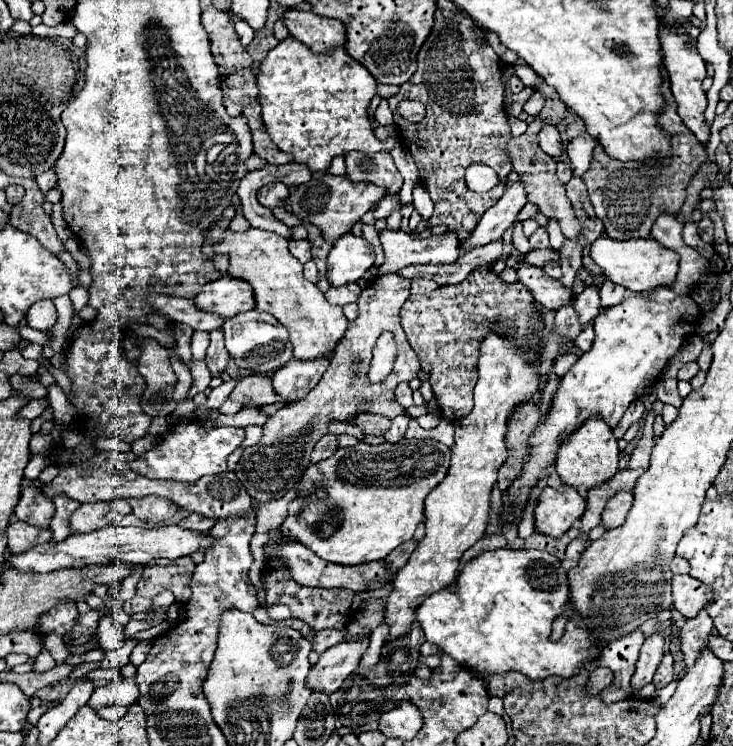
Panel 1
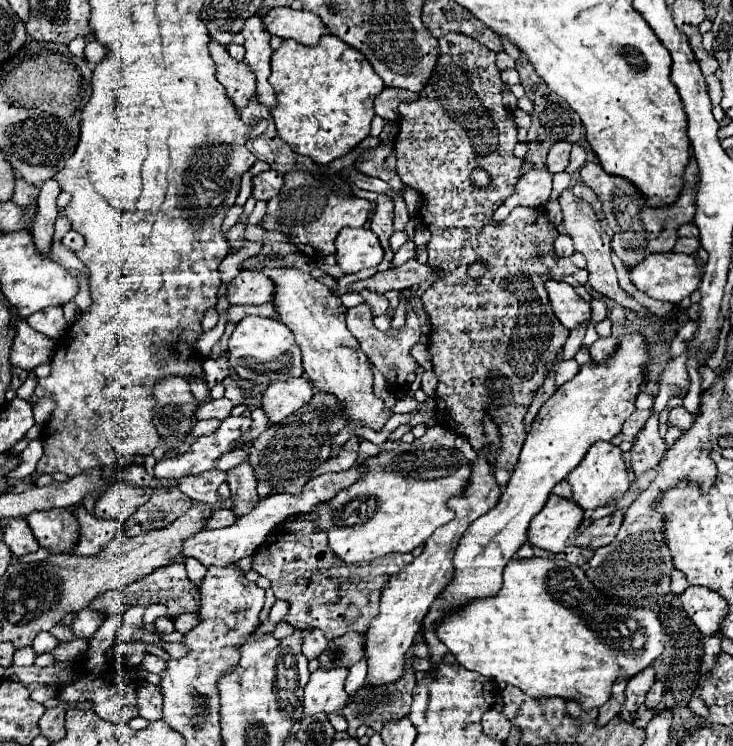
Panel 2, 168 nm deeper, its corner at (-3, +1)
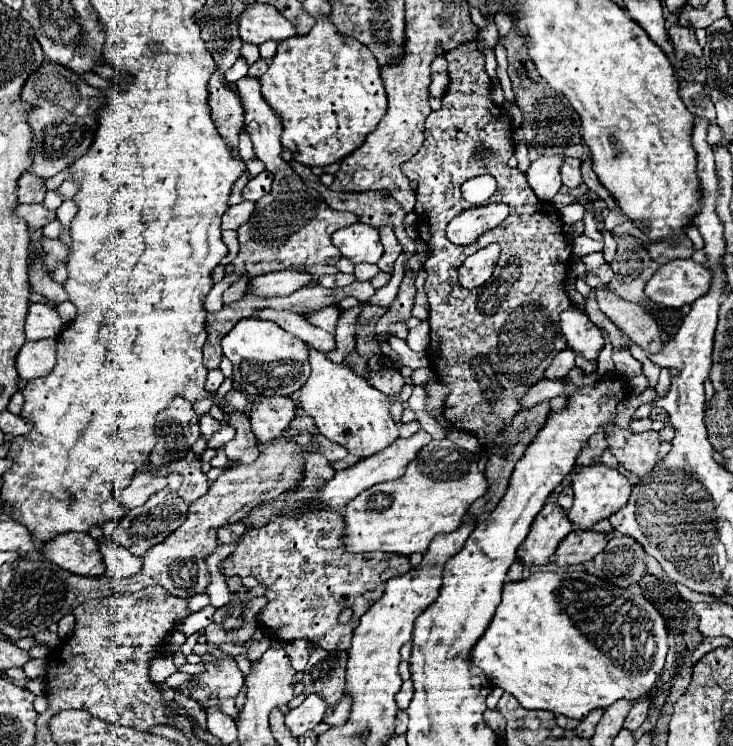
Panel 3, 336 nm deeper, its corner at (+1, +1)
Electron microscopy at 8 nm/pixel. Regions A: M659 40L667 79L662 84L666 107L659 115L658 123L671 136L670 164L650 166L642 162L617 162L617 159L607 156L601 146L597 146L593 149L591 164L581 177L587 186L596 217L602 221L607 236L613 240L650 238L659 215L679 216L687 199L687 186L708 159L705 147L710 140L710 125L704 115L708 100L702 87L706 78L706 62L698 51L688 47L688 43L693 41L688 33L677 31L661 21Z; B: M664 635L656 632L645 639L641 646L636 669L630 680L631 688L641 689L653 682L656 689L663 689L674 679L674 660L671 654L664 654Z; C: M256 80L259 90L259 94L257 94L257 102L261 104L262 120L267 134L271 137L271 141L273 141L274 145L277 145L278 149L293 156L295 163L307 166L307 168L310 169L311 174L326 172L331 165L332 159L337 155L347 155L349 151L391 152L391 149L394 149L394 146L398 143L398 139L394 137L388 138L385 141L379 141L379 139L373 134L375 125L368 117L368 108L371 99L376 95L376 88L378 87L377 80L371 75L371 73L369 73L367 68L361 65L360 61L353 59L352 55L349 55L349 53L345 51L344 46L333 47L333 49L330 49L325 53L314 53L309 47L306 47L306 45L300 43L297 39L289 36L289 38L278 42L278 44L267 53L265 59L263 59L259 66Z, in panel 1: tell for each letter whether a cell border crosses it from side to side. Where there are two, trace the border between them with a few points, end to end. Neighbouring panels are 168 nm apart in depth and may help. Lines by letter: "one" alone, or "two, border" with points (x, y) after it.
A: two, border (667, 79), (670, 92), (675, 101), (676, 113), (682, 123), (704, 148)
B: two, border (664, 654), (655, 669), (652, 681)
C: one

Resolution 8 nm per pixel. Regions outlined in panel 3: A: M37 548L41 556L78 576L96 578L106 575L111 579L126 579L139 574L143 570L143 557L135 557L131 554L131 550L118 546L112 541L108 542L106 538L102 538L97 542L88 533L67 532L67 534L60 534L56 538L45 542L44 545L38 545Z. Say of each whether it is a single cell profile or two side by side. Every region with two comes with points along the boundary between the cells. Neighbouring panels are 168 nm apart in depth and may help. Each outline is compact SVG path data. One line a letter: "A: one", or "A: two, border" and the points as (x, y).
A: two, border (98, 542), (99, 554), (105, 567), (105, 574)

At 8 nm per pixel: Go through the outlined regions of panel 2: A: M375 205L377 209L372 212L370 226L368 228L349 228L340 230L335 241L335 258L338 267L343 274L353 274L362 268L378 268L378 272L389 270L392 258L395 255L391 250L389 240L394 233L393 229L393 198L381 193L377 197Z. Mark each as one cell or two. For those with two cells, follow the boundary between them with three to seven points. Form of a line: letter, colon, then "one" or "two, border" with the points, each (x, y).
A: two, border (369, 228), (379, 240), (383, 252), (377, 267)

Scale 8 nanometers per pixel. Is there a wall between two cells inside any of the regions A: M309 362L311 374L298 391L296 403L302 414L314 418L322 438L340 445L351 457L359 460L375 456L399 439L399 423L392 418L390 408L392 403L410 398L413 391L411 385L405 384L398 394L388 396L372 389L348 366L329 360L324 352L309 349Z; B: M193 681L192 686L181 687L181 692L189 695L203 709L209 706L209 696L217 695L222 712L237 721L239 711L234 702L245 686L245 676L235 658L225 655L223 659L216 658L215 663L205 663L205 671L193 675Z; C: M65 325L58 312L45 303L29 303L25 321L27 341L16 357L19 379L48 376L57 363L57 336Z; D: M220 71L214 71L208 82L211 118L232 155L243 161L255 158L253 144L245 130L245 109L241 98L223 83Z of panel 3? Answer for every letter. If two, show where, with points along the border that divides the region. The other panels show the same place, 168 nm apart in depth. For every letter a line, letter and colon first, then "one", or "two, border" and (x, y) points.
A: one
B: one
C: two, border (56, 339), (54, 337), (47, 337), (27, 341)
D: two, border (244, 128), (238, 135), (238, 155), (240, 158)

